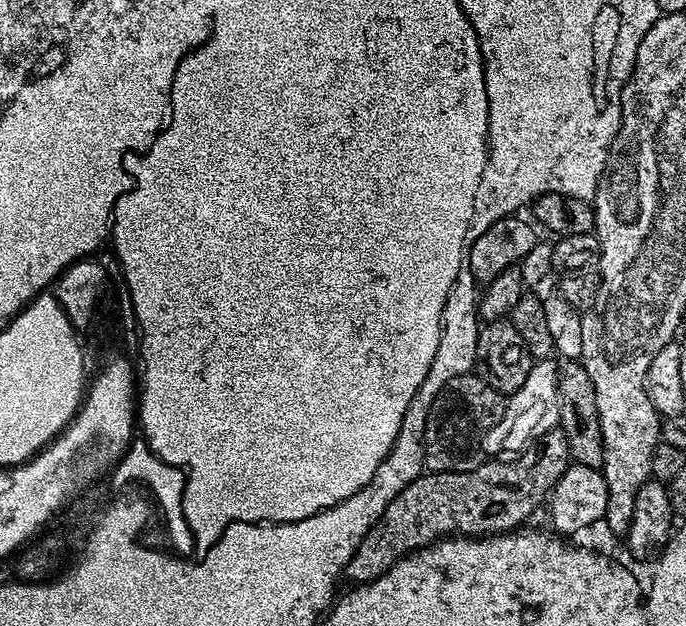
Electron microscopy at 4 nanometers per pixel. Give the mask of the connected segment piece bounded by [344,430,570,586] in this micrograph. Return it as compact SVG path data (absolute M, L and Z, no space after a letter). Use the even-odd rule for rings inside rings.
M560 430L547 432L535 444L524 449L515 458L496 458L485 462L474 470L465 472L429 472L425 471L416 481L408 486L392 502L384 508L378 517L374 530L360 540L358 551L350 558L350 566L344 575L353 585L368 584L377 580L386 570L393 568L402 557L418 548L426 548L437 540L445 539L453 534L475 538L481 534L494 536L519 529L523 520L528 520L536 512L536 507L545 503L554 485L560 481L562 474L570 466L568 460L568 440Z

